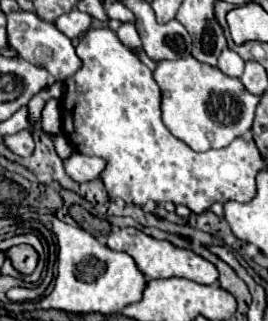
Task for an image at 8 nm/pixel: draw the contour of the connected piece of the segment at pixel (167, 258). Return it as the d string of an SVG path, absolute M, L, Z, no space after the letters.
M126 227L126 229L114 229L110 231L108 235L108 241L106 245L114 251L124 251L128 253L138 269L148 277L148 279L160 279L160 277L182 277L182 279L190 279L190 281L196 281L196 283L202 283L202 285L214 285L218 281L218 269L202 259L200 255L188 251L188 249L180 249L180 247L174 247L170 245L168 241L158 241L158 239L152 239L148 235L144 235L140 229L136 227Z

